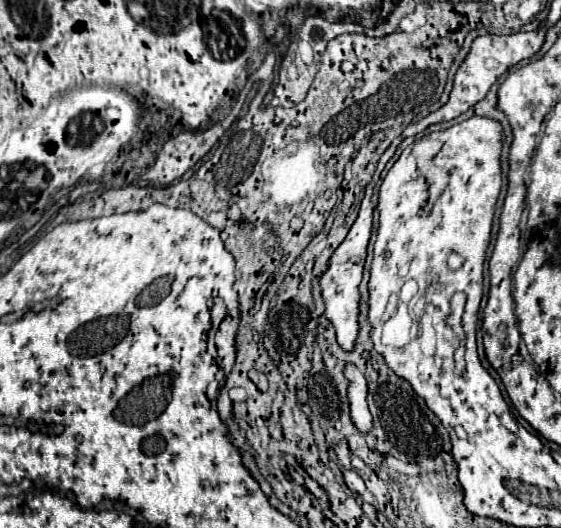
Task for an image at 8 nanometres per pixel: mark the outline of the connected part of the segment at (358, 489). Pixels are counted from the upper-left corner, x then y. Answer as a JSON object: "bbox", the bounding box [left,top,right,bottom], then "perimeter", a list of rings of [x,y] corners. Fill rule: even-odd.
{"bbox":[343,471,365,495],"perimeter":[[[345,471],[343,473],[343,479],[345,479],[345,485],[355,493],[355,495],[363,495],[365,493],[365,481],[355,473],[355,471]]]}

